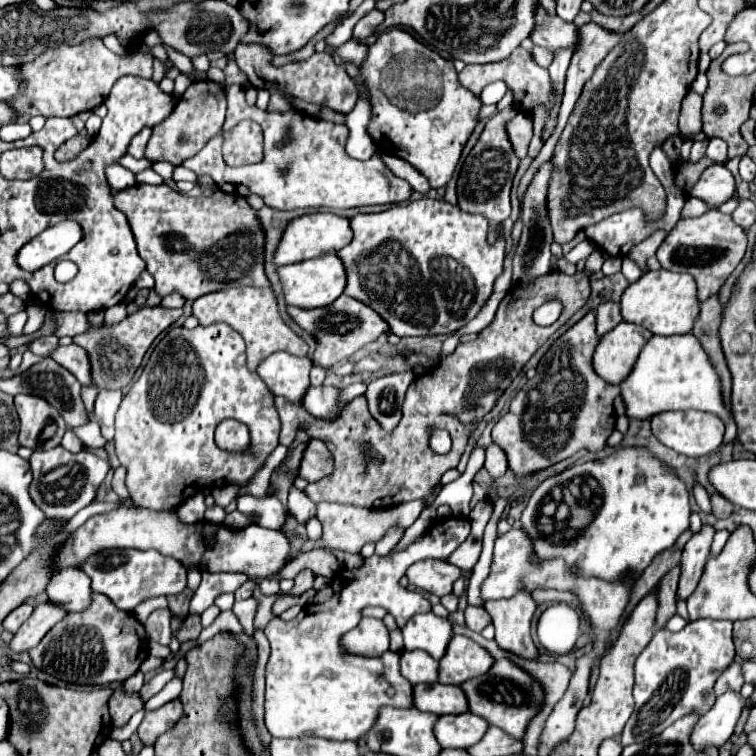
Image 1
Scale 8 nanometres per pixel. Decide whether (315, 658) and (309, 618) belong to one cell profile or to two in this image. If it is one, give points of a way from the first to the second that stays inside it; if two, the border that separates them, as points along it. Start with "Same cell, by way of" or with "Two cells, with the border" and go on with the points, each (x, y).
Same cell, by way of (304, 640)

